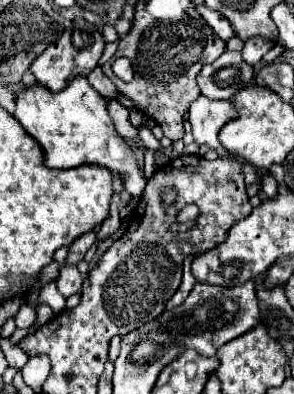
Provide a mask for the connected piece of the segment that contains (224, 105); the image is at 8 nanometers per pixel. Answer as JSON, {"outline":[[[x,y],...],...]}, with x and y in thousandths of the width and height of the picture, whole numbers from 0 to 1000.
{"outline":[[[677,244],[650,274],[643,274],[643,310],[656,325],[656,350],[670,365],[704,365],[711,376],[738,381],[738,391],[752,401],[793,406],[806,411],[806,401],[793,401],[745,360],[745,330],[779,310],[799,305],[806,279],[793,274],[786,259],[738,259],[738,254],[711,254],[697,244]]]}

